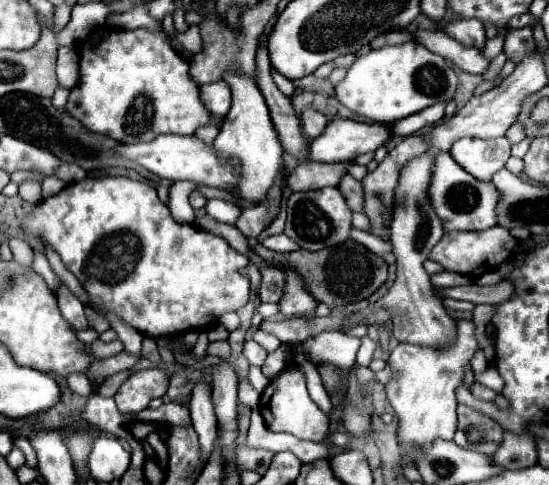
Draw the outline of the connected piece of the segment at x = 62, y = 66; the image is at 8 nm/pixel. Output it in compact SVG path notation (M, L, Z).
M61 48L57 56L57 80L63 88L71 90L77 80L77 50Z

